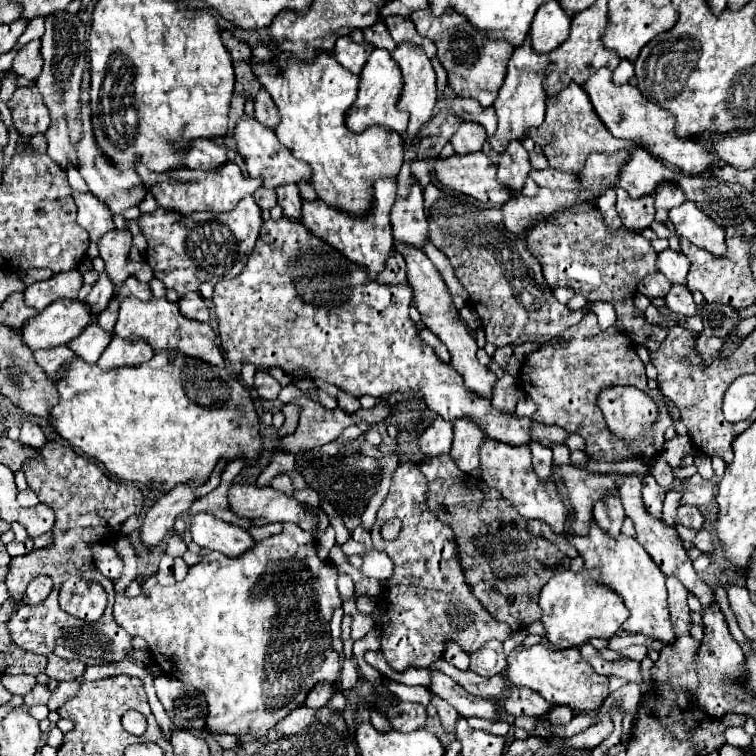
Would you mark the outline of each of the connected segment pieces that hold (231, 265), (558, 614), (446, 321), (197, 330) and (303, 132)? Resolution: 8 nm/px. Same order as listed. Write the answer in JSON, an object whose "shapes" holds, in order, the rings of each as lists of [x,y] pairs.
{"shapes":[[[[249,195],[229,213],[203,211],[181,217],[181,213],[157,207],[153,213],[143,213],[137,223],[147,239],[147,263],[155,271],[155,277],[161,279],[167,289],[187,293],[197,291],[203,283],[217,285],[221,279],[237,277],[255,247],[263,219],[261,207]]],[[[567,569],[557,573],[541,589],[539,605],[543,609],[541,623],[545,625],[547,639],[555,649],[581,647],[593,637],[611,639],[613,635],[617,635],[621,625],[629,617],[629,611],[621,601],[619,593],[599,583],[597,569],[583,569],[581,573],[573,573],[571,569]]],[[[395,241],[395,251],[399,251],[405,261],[407,261],[407,277],[409,277],[409,285],[413,287],[415,291],[415,307],[419,309],[421,313],[421,319],[423,323],[433,331],[437,333],[437,337],[447,345],[449,353],[451,353],[451,365],[461,373],[463,381],[465,381],[465,387],[469,391],[475,391],[479,397],[485,397],[485,399],[491,399],[493,397],[493,385],[497,381],[497,377],[487,369],[483,367],[477,357],[475,357],[475,351],[477,351],[477,343],[473,339],[473,335],[469,333],[467,325],[461,323],[459,319],[459,313],[451,301],[451,295],[447,291],[447,285],[445,281],[441,279],[439,271],[435,269],[435,265],[427,259],[427,255],[413,247],[413,245],[401,245],[401,241]]],[[[123,297],[121,305],[119,305],[119,317],[117,317],[117,323],[115,323],[115,335],[123,337],[123,339],[143,337],[157,351],[161,351],[161,349],[179,351],[183,355],[203,359],[211,365],[225,367],[225,357],[215,343],[217,335],[215,335],[211,323],[201,323],[201,321],[193,321],[193,319],[185,317],[177,309],[177,303],[171,303],[165,297],[161,297],[161,299],[151,297],[149,301],[141,301],[137,297]]],[[[257,43],[251,49],[251,61],[249,61],[257,81],[269,91],[273,97],[281,123],[277,125],[277,139],[287,145],[293,155],[301,161],[305,161],[313,173],[311,173],[311,185],[315,193],[331,207],[339,207],[349,213],[365,213],[371,205],[373,193],[371,185],[377,177],[395,177],[403,165],[403,139],[399,133],[381,129],[381,127],[369,127],[363,133],[353,133],[347,129],[345,115],[347,109],[355,103],[359,77],[349,73],[343,65],[339,65],[337,59],[333,59],[331,53],[319,51],[317,57],[311,63],[305,61],[291,61],[287,53],[281,53],[273,49],[273,43]]]]}

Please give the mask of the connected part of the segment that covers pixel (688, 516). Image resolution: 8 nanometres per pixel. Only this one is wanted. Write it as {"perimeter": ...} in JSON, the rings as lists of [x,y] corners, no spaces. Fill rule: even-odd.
{"perimeter":[[[681,505],[677,509],[675,525],[685,525],[685,527],[691,527],[691,529],[701,529],[703,521],[705,521],[703,513],[697,507],[693,507],[693,505]]]}

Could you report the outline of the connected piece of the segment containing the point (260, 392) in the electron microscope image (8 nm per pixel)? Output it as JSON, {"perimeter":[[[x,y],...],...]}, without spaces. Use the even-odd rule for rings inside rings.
{"perimeter":[[[255,373],[255,393],[261,403],[271,403],[277,399],[281,385],[269,373]]]}

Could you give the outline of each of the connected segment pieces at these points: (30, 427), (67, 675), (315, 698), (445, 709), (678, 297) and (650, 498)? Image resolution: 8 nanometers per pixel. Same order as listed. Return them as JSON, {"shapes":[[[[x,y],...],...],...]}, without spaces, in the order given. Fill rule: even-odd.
{"shapes":[[[[25,421],[25,423],[21,425],[19,441],[21,441],[23,445],[31,447],[31,449],[41,449],[47,439],[45,439],[45,435],[43,435],[43,431],[41,431],[39,425],[35,425],[35,423],[31,423],[31,421]]],[[[51,653],[47,657],[45,673],[59,681],[73,681],[75,677],[81,677],[83,671],[85,671],[85,665],[81,661],[65,661],[65,659],[57,657],[55,653]]],[[[321,681],[321,683],[317,683],[317,685],[309,691],[309,695],[305,697],[305,705],[311,707],[311,709],[325,707],[327,701],[329,701],[329,697],[331,697],[331,693],[333,693],[331,687],[333,687],[333,683],[329,683],[329,681]]],[[[432,700],[432,704],[435,704],[437,711],[439,711],[439,719],[441,719],[441,725],[445,727],[445,733],[453,733],[457,717],[459,717],[455,707],[451,707],[445,700]]],[[[671,285],[669,293],[665,295],[665,303],[667,303],[669,311],[683,315],[683,317],[691,317],[697,311],[693,295],[685,285]]],[[[653,475],[643,477],[643,503],[647,505],[647,511],[655,517],[661,517],[661,507],[663,507],[665,491],[657,485]]]]}

